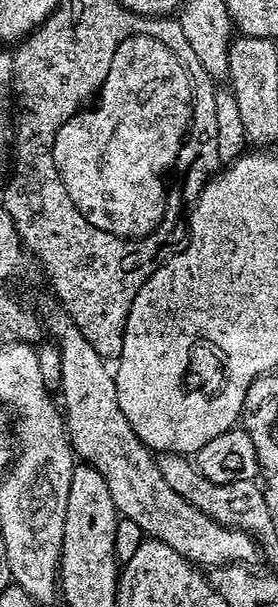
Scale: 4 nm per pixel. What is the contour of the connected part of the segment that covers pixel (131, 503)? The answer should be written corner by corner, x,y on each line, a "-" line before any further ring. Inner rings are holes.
54,308
49,314
49,322
47,318
47,330
53,333
52,341
56,343
60,355
60,363
62,365
62,378
59,387
61,398
65,401
63,404
63,417
65,419
65,429
69,431
69,445
73,448
73,453
86,466
93,466
95,472
99,472
99,476
103,476
103,480
107,480
107,492
111,492
111,500
115,504
118,515
127,520
135,520
135,524
139,524
142,535
159,540
163,544
169,545
170,548
175,548
175,552
179,552
179,556
183,556
187,561
196,564
201,568
216,568
218,566
227,566
230,564
249,564
252,563
253,557
258,557
259,551
257,543
253,541
250,534
244,534
241,530
236,530
230,526
219,524
215,520
211,520
211,516
204,514
199,508
195,508
195,504
191,504
187,500
183,500
183,496
179,496
179,492
175,492
168,486
167,480
163,480
163,472
159,472
157,467
157,458
154,451
145,446
139,440
139,436
135,436
135,432
131,428
131,424
127,424
127,416
123,416
123,408
119,408
119,392
117,391
117,379
114,371
107,367
106,359
99,356
99,352
95,352
95,348
91,348
91,344
87,344
87,336
83,336
83,332
79,332
79,328
73,325
71,316
65,310

